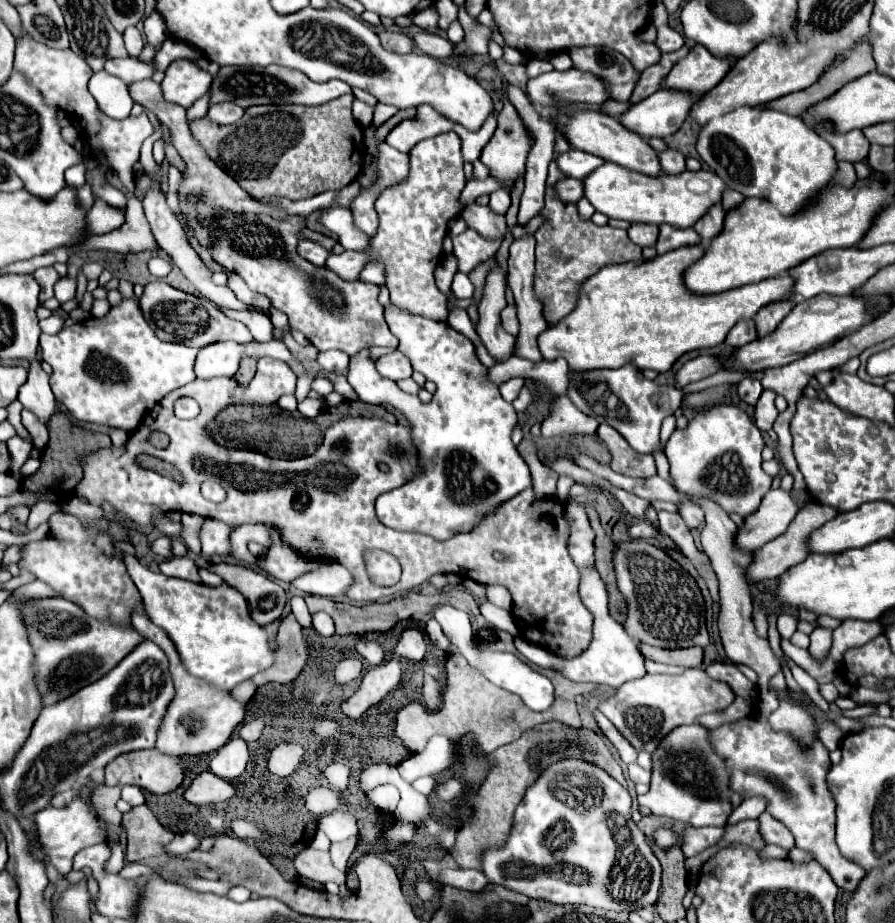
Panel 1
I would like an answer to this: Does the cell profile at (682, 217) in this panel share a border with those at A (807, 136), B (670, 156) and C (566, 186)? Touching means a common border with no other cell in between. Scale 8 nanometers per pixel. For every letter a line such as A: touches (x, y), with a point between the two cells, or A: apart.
A: touches (718, 176)
B: touches (673, 174)
C: touches (583, 187)

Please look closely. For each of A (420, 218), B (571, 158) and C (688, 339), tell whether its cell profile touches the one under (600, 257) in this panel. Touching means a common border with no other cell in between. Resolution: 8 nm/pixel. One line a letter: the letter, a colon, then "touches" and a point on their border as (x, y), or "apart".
A: apart
B: touches (559, 166)
C: touches (587, 280)

